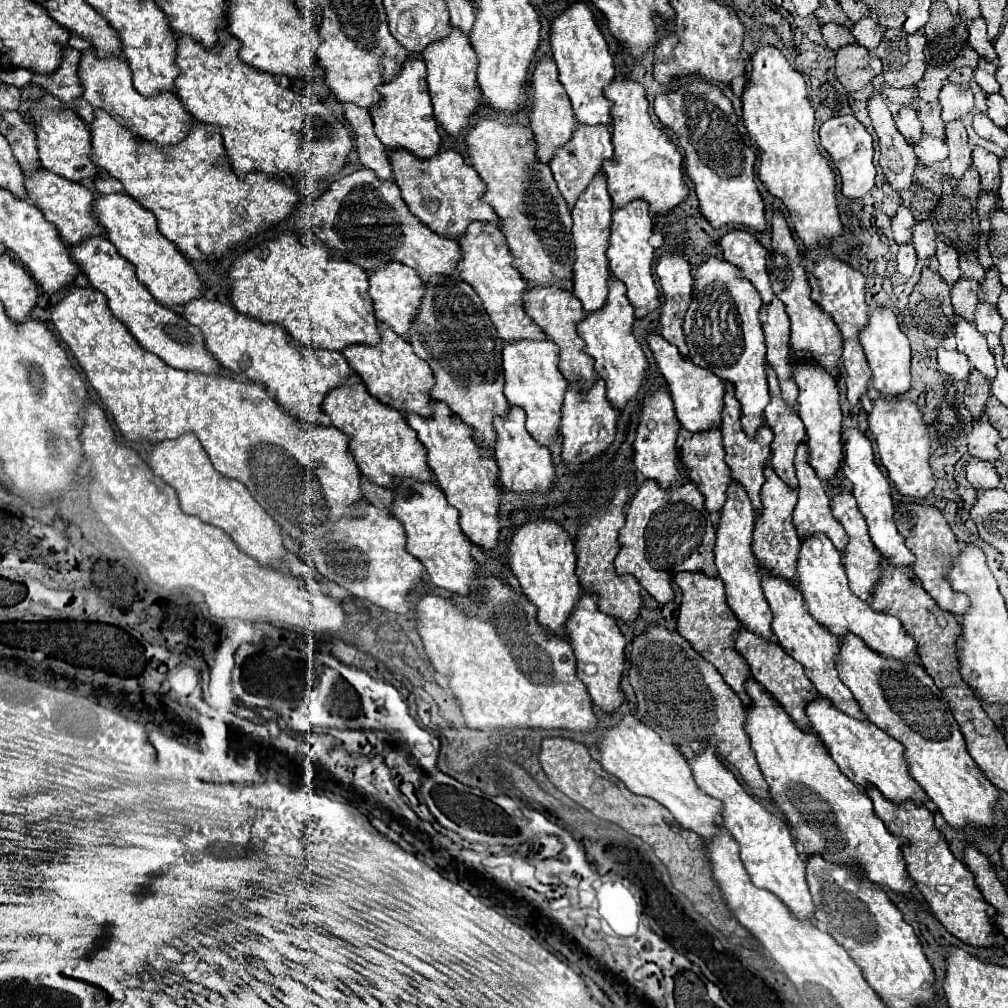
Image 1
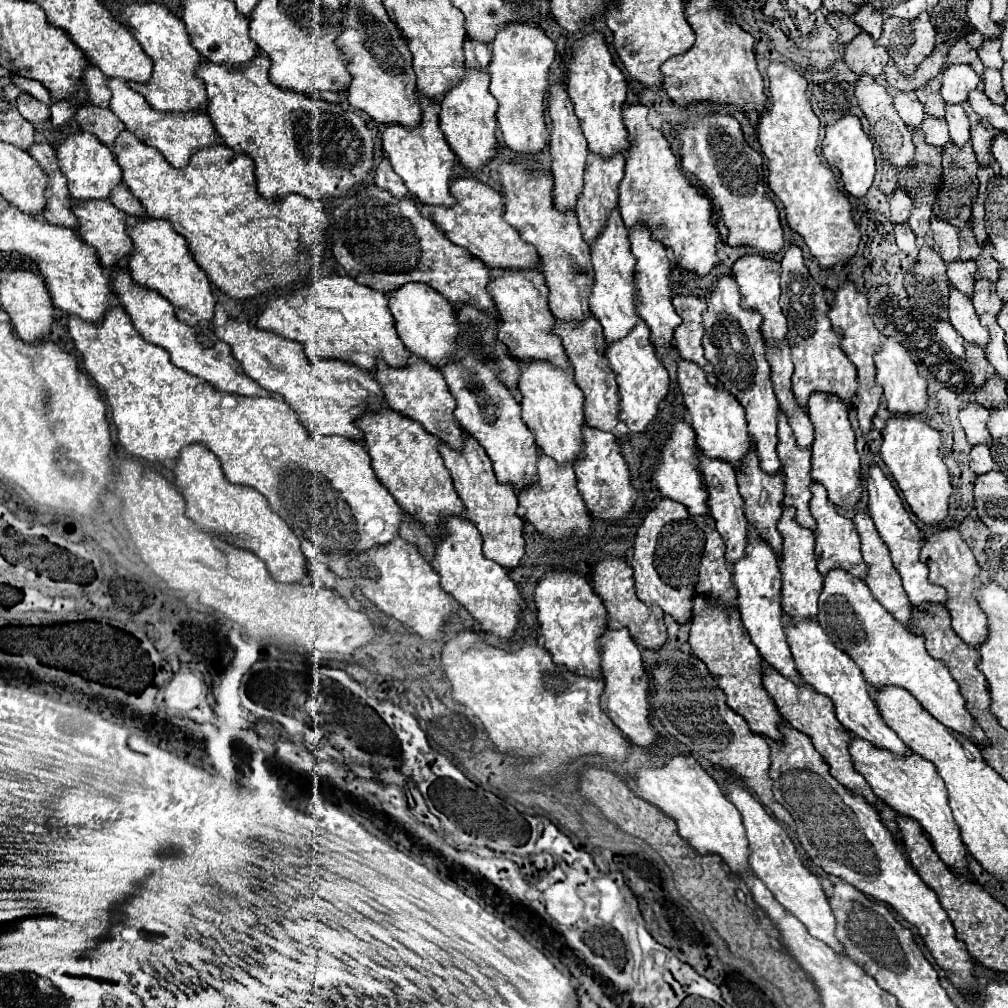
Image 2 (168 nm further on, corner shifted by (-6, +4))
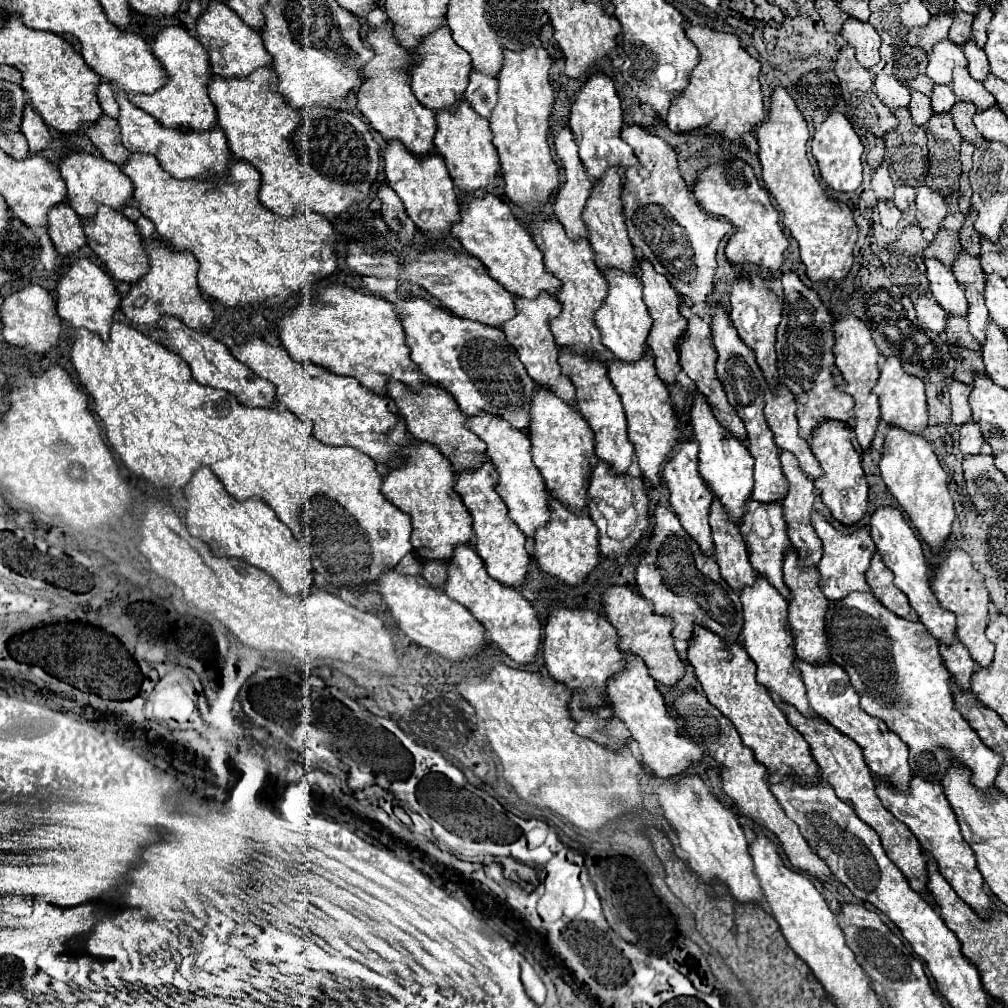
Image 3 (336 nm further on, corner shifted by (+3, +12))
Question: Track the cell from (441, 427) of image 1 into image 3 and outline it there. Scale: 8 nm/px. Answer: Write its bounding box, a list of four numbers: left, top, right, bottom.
[455,464,531,588]

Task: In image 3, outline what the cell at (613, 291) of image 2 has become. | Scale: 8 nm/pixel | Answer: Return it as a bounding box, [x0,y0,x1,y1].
[595,268,651,362]

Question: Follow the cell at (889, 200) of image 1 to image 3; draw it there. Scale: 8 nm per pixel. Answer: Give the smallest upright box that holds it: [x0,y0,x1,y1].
[867,136,885,168]

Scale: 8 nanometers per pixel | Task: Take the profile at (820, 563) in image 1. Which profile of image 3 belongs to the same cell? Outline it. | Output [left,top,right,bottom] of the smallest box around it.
[827,592,1003,792]

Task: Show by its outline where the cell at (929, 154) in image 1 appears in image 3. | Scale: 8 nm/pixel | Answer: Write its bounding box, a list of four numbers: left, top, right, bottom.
[909,90,933,126]

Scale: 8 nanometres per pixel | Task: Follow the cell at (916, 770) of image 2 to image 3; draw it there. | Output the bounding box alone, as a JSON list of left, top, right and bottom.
[875,778,993,918]

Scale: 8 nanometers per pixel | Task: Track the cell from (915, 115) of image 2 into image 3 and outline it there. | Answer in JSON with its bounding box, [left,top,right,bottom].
[873,74,909,110]

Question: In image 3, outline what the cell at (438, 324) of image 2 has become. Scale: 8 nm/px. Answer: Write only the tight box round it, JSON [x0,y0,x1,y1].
[399,298,535,432]

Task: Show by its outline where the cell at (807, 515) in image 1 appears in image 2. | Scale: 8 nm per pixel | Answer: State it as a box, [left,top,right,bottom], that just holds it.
[810,482,866,578]

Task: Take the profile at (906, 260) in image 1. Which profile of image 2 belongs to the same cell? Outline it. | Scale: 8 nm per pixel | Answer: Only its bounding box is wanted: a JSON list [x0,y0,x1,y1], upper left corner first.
[894,224,918,256]

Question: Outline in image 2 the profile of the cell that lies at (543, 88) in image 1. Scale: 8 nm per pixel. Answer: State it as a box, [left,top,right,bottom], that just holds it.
[548,82,588,210]

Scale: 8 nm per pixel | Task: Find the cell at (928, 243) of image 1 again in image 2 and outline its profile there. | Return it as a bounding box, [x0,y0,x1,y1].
[908,204,932,238]

